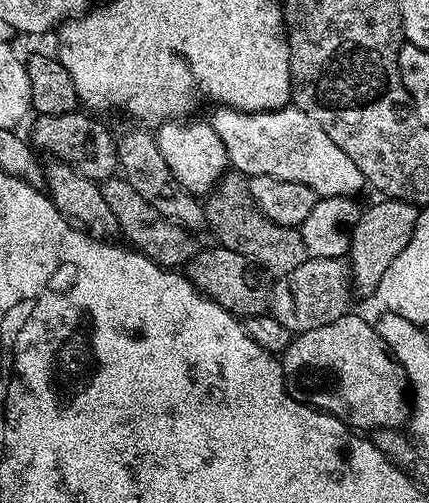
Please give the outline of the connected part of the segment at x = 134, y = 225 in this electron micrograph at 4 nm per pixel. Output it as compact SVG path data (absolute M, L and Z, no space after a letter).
M122 176L107 178L102 182L102 187L105 203L109 203L109 211L113 211L117 219L120 234L124 238L127 236L126 240L140 253L144 253L149 260L164 267L183 267L195 256L196 234L192 230L182 229L180 225L166 221L152 205L141 199L141 195L137 195L137 191L133 191L133 187L129 187L129 183L123 180Z

